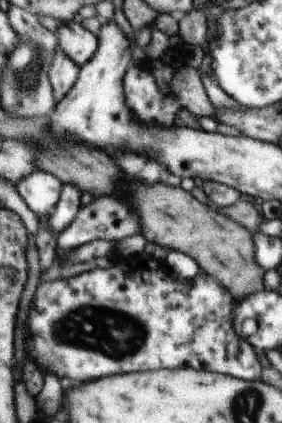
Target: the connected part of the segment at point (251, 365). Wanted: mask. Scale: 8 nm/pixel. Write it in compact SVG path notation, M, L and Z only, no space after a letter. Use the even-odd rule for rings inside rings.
M135 255L127 259L117 259L106 268L96 267L70 278L38 282L31 309L23 319L27 319L23 327L29 331L27 353L33 361L39 357L43 365L57 365L59 361L59 367L41 367L41 371L55 371L55 377L65 377L73 381L89 381L103 375L161 367L193 367L203 371L217 371L245 381L259 380L263 368L257 360L257 349L248 340L238 336L232 327L233 305L234 301L223 285L202 271L187 282L177 281L169 275L164 264L159 265L157 260L151 261L151 257ZM119 351L125 351L129 361L107 359L107 355L119 355Z

